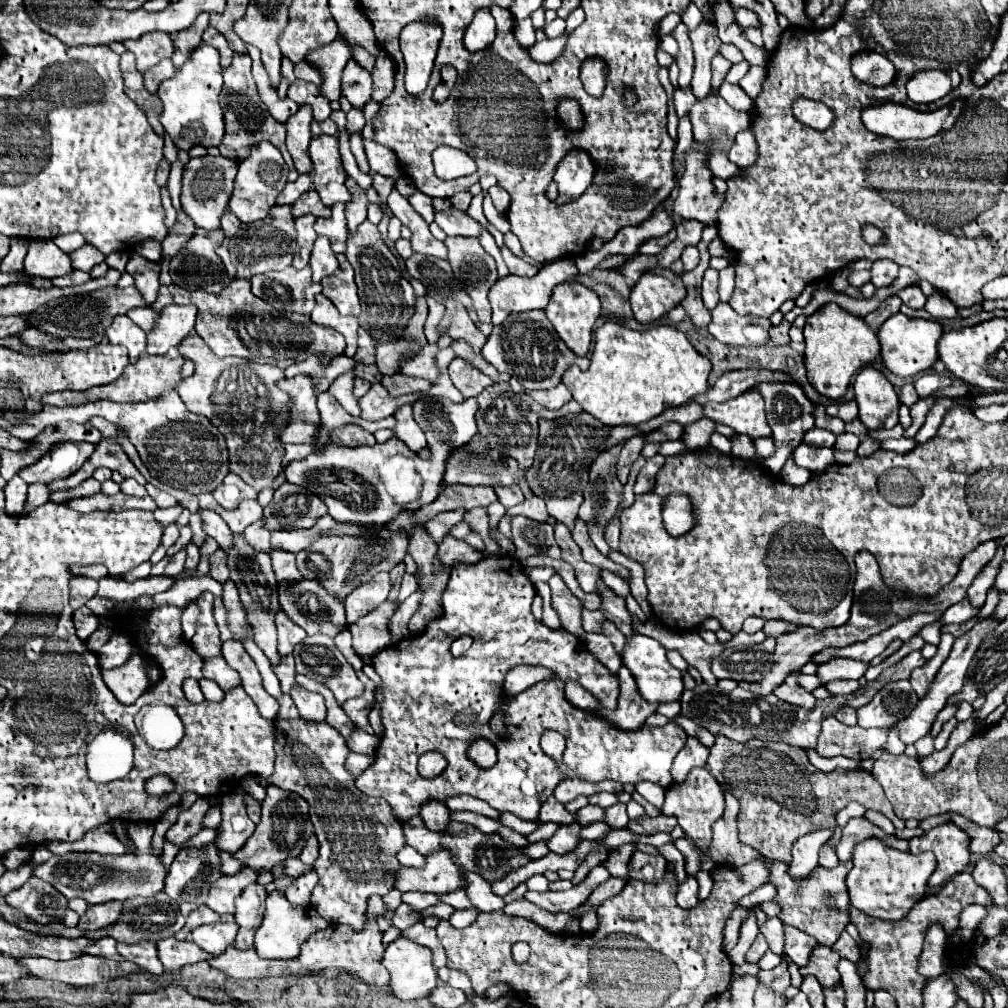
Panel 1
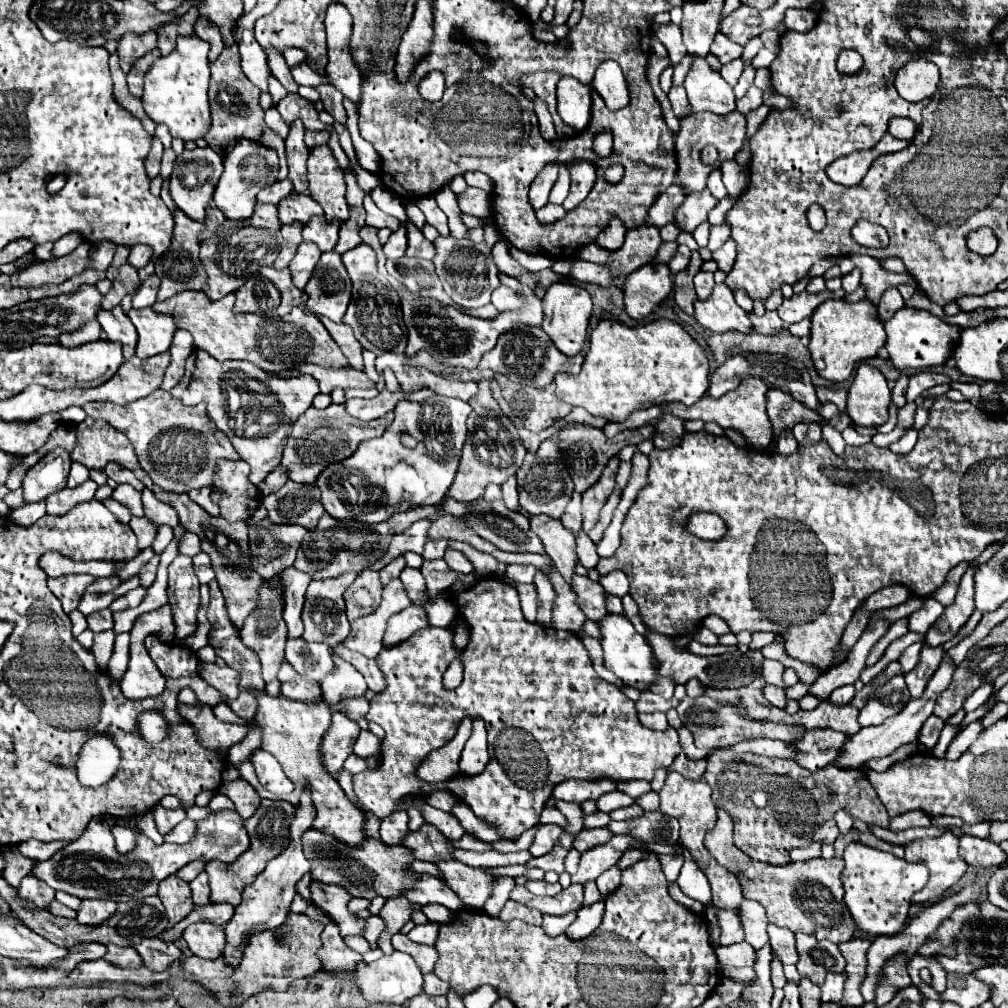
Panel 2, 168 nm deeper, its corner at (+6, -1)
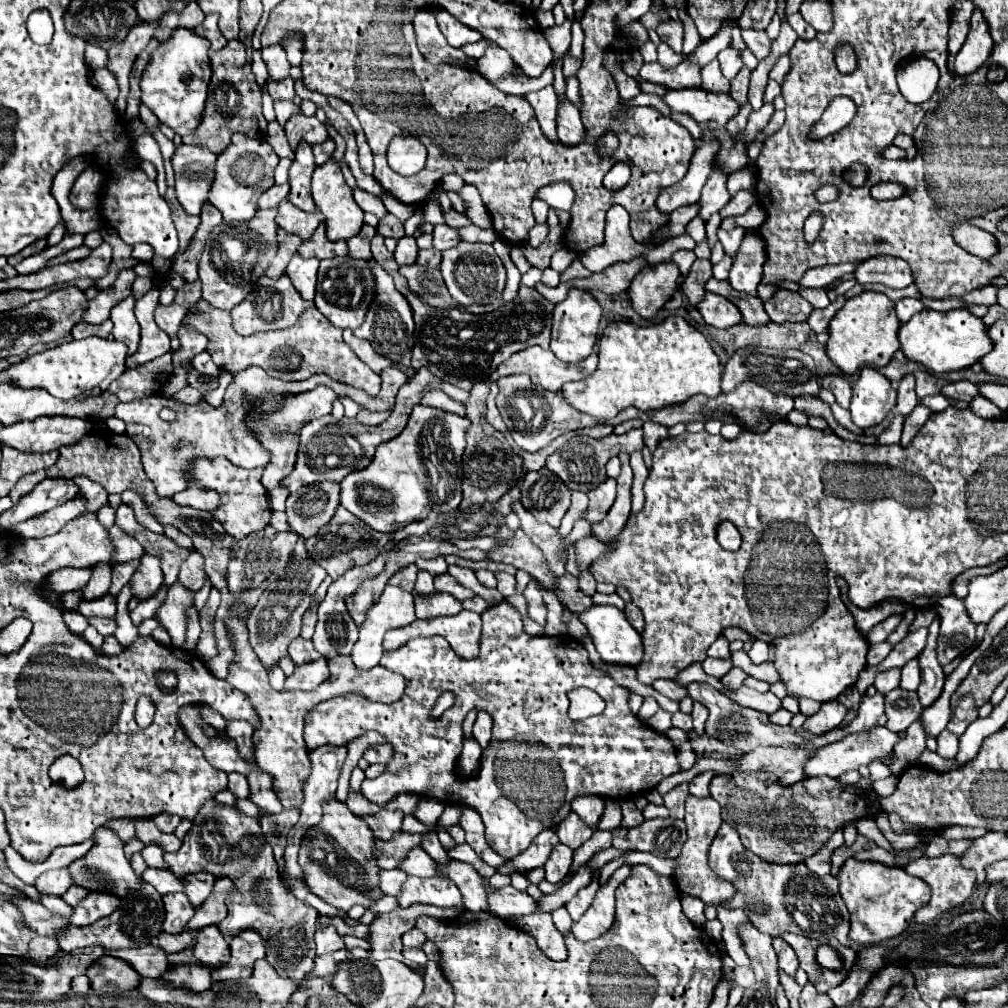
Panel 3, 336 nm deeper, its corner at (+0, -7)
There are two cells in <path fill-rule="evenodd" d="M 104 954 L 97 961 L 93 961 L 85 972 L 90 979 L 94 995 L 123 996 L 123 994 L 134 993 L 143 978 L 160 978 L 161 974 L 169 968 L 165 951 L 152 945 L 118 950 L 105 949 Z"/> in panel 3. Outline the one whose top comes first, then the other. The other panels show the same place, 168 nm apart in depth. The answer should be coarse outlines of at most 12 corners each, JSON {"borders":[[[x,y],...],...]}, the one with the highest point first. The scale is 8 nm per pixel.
{"borders":[[[152,945],[104,954],[126,961],[142,978],[169,968],[165,951]],[[108,955],[85,975],[92,993],[134,993],[143,979],[126,961]]]}

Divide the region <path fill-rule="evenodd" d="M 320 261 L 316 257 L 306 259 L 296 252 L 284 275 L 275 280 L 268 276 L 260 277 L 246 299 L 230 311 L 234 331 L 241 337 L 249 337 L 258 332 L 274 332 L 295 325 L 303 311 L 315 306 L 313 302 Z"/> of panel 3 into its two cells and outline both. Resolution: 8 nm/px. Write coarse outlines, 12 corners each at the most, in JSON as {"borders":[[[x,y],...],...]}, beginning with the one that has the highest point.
{"borders":[[[296,252],[285,275],[314,302],[320,261]],[[288,275],[263,276],[231,309],[241,337],[295,325],[312,306]]]}

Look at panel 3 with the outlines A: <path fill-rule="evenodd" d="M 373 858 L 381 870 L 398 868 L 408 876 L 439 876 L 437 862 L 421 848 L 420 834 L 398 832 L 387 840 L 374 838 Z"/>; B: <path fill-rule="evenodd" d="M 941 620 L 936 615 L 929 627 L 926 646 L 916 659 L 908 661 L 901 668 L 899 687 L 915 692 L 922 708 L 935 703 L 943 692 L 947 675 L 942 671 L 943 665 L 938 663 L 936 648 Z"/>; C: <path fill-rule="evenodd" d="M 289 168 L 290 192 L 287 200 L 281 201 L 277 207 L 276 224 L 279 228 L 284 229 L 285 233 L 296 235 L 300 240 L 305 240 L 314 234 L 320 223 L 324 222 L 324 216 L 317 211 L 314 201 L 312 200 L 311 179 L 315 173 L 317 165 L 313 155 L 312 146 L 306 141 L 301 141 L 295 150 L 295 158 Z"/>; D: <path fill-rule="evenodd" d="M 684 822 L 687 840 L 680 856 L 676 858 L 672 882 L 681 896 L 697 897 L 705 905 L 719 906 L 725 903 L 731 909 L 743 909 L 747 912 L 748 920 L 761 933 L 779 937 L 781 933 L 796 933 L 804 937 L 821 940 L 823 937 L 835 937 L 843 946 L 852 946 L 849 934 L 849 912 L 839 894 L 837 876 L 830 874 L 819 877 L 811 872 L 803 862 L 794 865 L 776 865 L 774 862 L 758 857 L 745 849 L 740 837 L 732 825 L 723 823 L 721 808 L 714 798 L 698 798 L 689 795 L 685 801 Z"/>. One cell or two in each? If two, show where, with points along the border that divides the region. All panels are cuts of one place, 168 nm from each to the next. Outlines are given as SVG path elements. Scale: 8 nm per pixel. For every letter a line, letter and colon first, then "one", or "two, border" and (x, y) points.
A: two, border (420, 846), (410, 848), (398, 862), (397, 867)
B: two, border (916, 658), (920, 682), (915, 692)
C: two, border (287, 200), (304, 211), (312, 212), (316, 210)
D: two, border (723, 823), (709, 844), (707, 864), (718, 876), (734, 887), (735, 893), (725, 903)

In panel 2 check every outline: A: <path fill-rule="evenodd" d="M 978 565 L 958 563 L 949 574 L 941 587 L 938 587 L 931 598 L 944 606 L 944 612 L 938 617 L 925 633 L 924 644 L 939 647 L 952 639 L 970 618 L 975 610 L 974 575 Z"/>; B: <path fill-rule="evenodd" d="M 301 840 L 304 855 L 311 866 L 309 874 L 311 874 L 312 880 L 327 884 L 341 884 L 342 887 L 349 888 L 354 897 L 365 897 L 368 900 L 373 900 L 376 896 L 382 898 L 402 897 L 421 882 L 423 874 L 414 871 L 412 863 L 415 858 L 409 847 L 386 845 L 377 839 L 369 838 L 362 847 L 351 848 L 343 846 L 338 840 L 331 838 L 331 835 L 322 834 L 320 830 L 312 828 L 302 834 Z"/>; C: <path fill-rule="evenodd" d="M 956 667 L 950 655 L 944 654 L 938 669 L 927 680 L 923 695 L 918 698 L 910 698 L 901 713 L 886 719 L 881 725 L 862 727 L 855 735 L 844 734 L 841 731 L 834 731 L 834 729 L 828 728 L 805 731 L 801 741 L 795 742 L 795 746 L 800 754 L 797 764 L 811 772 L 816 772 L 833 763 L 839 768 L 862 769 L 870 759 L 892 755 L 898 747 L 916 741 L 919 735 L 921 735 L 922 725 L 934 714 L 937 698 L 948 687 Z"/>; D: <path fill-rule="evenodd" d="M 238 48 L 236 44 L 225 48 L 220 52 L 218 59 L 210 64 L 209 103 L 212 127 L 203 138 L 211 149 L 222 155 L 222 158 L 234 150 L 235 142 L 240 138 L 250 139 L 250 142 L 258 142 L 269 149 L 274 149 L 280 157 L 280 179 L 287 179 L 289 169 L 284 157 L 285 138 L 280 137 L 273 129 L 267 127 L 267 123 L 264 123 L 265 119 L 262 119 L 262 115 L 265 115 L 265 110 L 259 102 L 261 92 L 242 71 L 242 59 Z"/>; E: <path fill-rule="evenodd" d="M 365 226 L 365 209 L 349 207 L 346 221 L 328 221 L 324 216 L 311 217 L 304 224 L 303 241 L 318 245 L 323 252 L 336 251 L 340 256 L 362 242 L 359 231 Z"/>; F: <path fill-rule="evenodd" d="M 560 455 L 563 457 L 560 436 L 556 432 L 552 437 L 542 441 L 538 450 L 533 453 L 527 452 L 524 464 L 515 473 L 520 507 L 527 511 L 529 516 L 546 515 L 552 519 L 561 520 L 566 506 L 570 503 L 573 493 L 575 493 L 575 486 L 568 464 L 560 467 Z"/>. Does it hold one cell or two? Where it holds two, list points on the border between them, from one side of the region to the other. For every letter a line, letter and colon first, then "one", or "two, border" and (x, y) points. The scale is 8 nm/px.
A: two, border (970, 565), (960, 577), (953, 601), (944, 607)
B: one
C: two, border (851, 735), (842, 753), (834, 762)
D: one
E: two, border (341, 221), (338, 228), (337, 242), (333, 249)
F: one

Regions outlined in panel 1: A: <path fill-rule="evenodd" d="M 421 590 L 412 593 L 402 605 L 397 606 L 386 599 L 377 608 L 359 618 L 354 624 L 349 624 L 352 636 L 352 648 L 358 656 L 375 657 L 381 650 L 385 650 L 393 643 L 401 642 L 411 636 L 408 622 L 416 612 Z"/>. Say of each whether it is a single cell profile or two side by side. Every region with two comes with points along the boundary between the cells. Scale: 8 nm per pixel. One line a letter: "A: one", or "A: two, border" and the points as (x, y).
A: two, border (398, 606), (387, 621), (388, 631), (393, 642)

